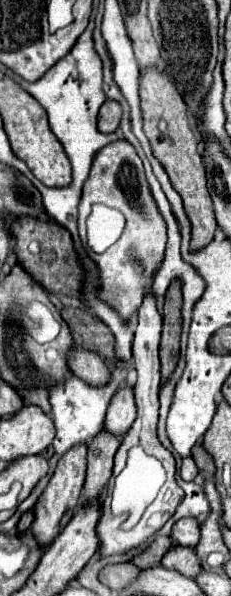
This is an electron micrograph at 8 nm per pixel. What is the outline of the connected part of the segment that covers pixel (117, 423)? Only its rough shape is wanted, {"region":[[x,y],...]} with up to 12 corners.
{"region":[[117,389],[105,427],[123,437],[135,421],[133,389]]}

